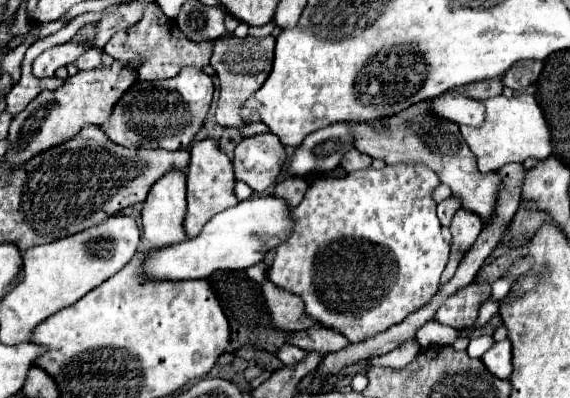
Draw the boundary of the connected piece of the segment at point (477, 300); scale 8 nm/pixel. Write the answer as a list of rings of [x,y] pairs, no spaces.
[[[471,283],[467,285],[467,289],[461,289],[459,293],[447,299],[447,305],[439,309],[435,321],[441,325],[449,325],[453,329],[471,327],[477,319],[481,303],[485,303],[489,297],[491,297],[491,285]]]

